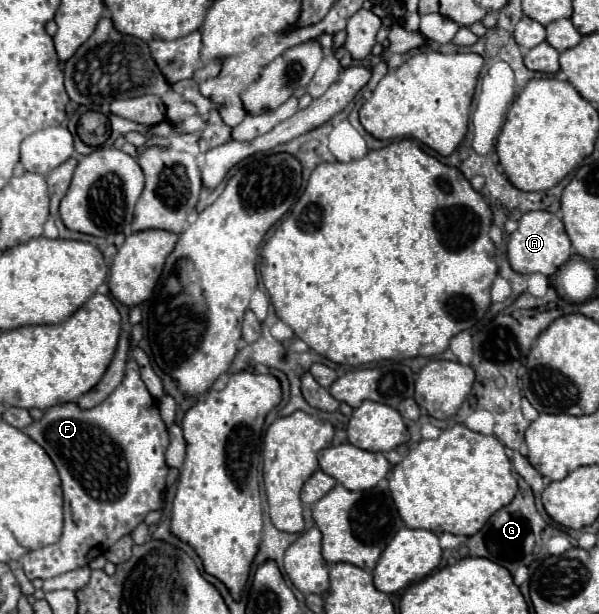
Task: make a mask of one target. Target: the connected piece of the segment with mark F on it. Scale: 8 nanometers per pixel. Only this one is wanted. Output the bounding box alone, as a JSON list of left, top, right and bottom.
[20,357,170,581]

